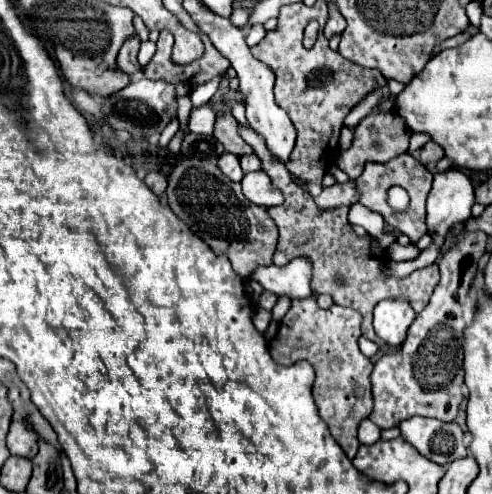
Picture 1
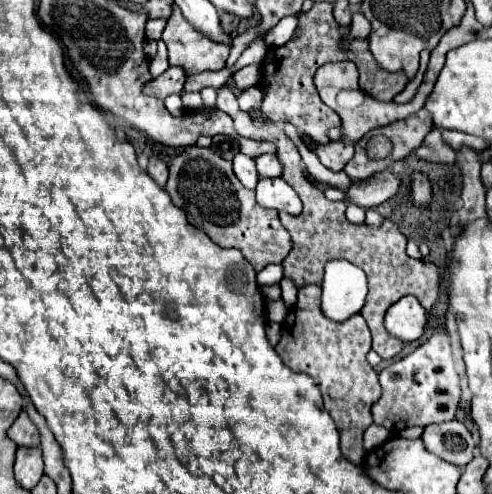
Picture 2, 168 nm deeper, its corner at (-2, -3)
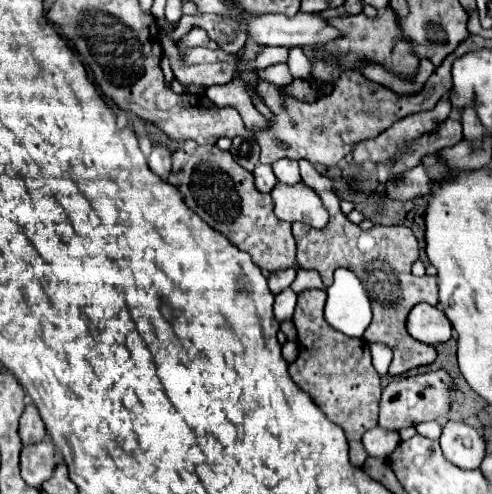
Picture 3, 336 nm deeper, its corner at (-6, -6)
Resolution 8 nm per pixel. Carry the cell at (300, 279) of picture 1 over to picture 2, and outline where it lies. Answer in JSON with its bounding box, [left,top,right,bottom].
[256,264,280,286]

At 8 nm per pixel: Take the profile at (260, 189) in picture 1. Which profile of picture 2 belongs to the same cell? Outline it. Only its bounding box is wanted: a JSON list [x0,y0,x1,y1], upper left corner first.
[256,178,302,214]

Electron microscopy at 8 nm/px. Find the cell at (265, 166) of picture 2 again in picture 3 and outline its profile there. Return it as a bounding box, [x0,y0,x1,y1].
[272,159,302,183]

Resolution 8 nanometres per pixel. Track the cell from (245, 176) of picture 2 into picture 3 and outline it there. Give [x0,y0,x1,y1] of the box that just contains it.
[254,165,278,193]

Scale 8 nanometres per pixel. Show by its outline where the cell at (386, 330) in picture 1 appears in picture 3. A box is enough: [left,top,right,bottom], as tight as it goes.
[408,303,452,345]

